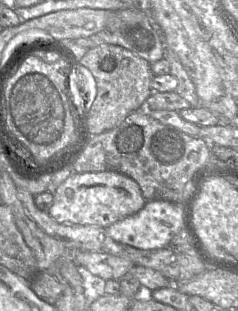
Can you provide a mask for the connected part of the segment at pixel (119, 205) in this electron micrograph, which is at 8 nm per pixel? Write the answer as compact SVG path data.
M115 171L74 172L56 188L48 214L59 223L107 228L139 212L145 203L140 186L127 175Z

